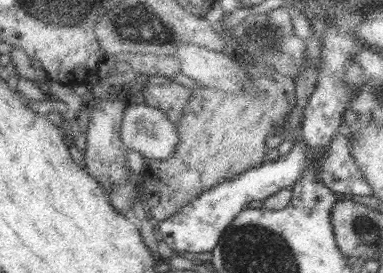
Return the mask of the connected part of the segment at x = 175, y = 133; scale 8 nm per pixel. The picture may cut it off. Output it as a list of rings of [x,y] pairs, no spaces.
[[[131,103],[123,123],[123,139],[128,149],[152,160],[168,160],[181,148],[181,131],[158,107]]]

